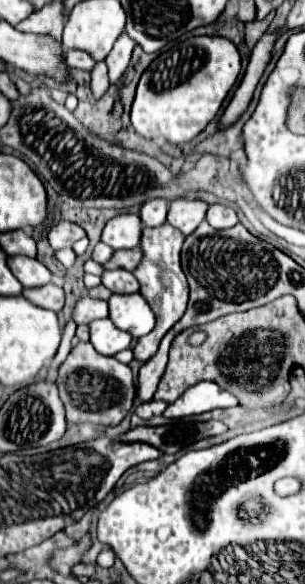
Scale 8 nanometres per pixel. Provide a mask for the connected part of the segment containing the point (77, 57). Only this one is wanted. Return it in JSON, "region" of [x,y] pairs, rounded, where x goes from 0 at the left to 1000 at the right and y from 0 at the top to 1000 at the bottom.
{"region":[[[207,80],[207,94],[213,94],[213,108],[233,111],[233,115],[285,118],[285,122],[298,122],[311,115],[311,104],[285,91],[272,91],[272,87],[239,87],[239,84]]]}

